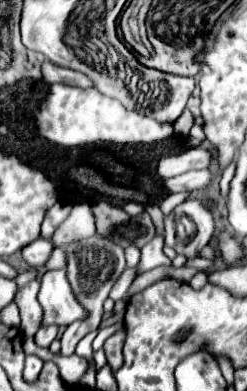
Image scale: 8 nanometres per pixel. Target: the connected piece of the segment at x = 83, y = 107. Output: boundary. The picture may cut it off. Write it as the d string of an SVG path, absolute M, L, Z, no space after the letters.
M66 84L50 86L50 92L36 112L38 132L60 146L84 146L94 142L110 142L116 146L126 144L154 144L174 134L170 124L160 124L150 116L126 110L118 100L100 94L94 88L74 88Z

